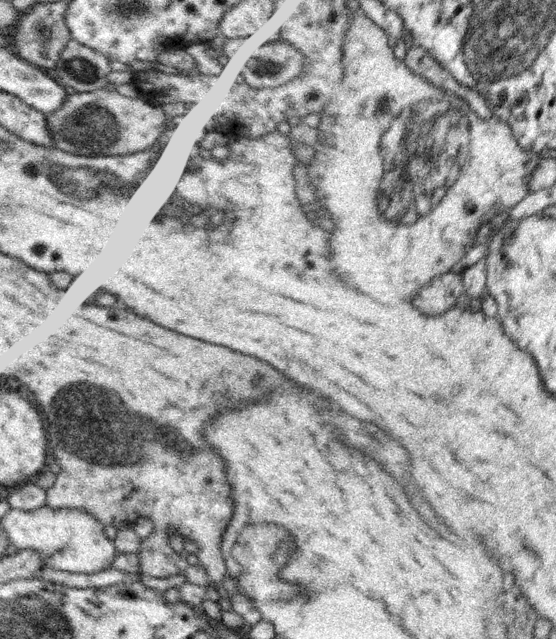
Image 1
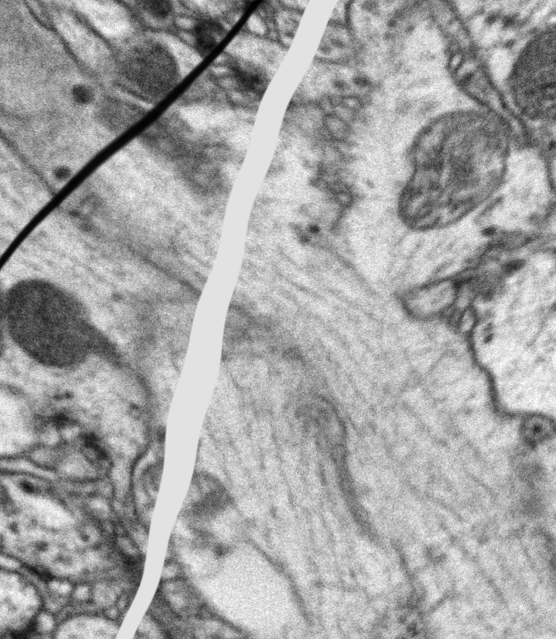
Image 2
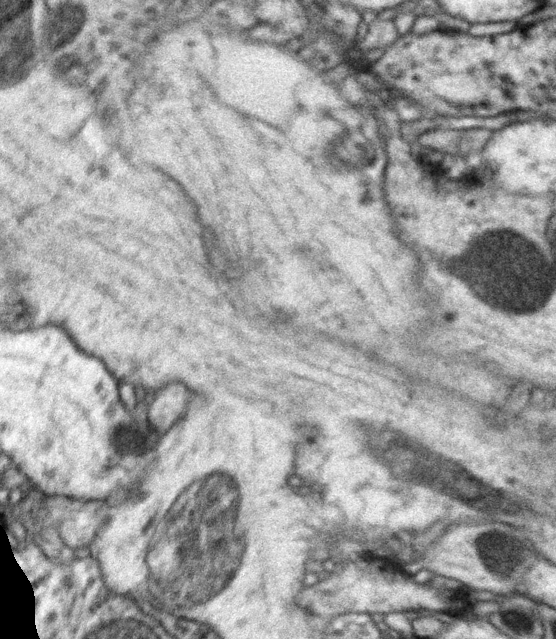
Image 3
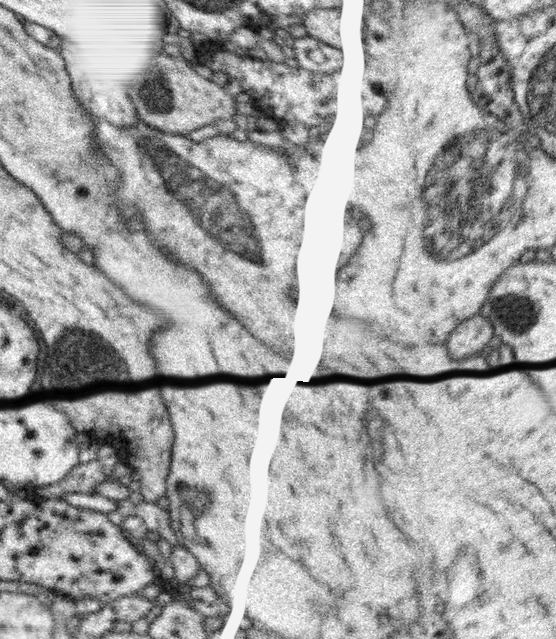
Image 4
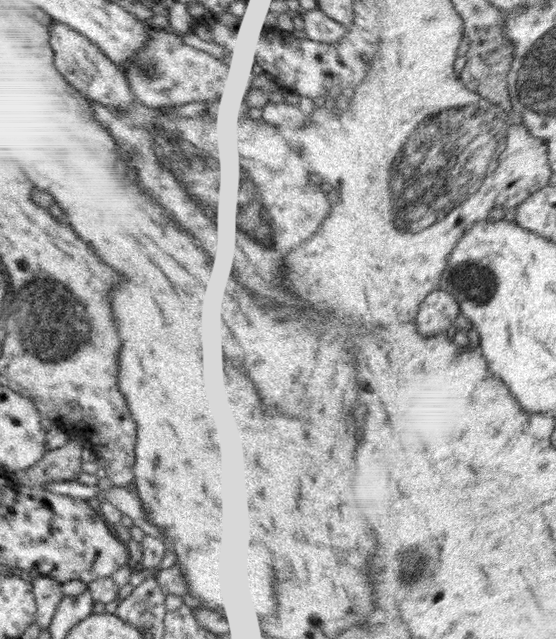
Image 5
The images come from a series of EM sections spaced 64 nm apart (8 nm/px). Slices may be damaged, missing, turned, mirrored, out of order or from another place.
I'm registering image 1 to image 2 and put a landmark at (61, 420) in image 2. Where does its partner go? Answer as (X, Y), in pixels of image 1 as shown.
(136, 520)

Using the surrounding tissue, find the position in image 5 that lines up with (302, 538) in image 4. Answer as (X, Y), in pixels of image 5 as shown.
(271, 527)

